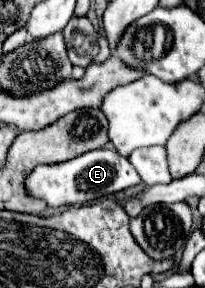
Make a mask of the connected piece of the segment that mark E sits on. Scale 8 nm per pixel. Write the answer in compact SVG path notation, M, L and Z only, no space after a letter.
M91 150L87 154L81 154L69 162L59 164L41 164L29 176L25 176L25 190L29 196L43 200L49 208L59 208L67 204L83 204L91 200L99 200L103 196L127 190L141 184L139 174L131 168L129 160L115 150Z

